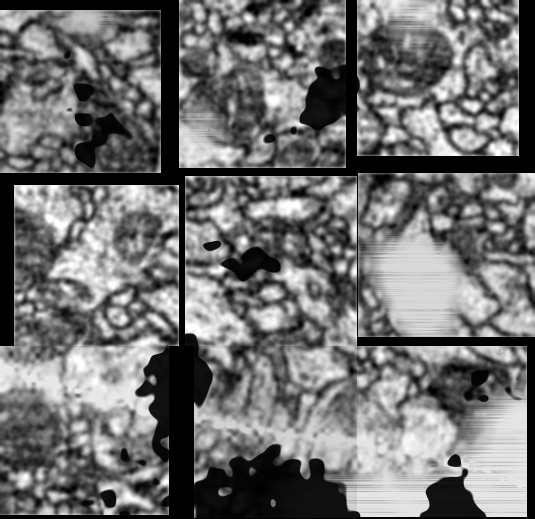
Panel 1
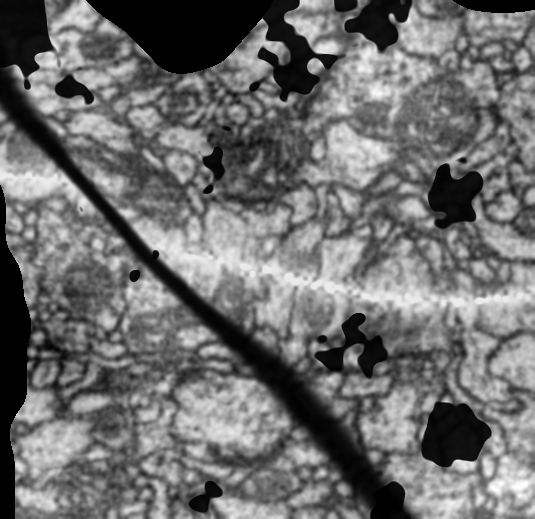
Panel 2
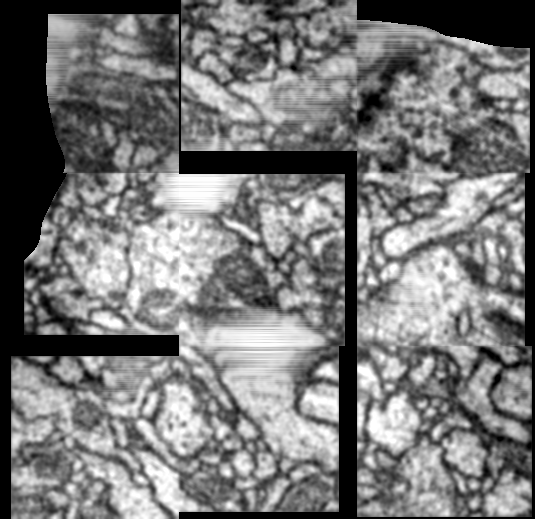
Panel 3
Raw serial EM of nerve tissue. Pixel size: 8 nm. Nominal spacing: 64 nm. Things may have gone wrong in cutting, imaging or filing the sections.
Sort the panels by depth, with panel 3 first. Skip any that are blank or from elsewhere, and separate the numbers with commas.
3, 2, 1

